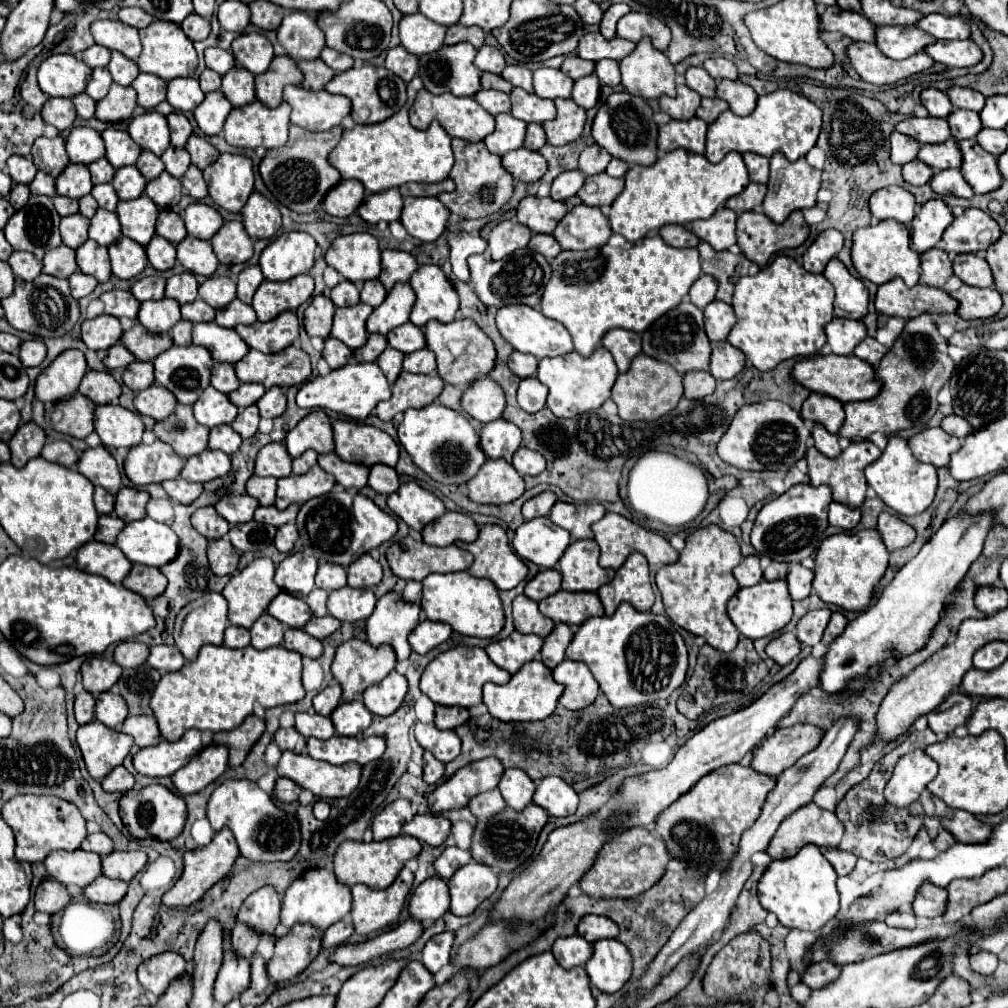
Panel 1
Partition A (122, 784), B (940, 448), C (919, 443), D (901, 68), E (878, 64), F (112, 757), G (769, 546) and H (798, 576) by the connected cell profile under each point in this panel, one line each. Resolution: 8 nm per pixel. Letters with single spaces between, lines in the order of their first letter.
A
B C
D E
F
G
H

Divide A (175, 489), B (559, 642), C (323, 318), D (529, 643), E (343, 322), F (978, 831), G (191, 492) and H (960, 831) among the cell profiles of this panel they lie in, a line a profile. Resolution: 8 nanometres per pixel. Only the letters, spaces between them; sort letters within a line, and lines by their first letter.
A G
B
C
D
E
F H

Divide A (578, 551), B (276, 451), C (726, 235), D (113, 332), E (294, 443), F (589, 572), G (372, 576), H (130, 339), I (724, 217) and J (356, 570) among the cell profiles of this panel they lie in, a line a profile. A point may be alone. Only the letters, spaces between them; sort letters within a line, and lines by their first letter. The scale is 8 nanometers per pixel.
A F
B
C I
D
E
G J
H

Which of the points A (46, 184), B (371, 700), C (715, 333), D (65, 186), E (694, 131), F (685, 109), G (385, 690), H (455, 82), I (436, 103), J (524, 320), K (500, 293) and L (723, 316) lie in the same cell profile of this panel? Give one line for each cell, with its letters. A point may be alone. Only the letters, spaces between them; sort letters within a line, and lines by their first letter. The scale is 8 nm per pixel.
A
B G
C L
D
E
F
H
I
J
K

